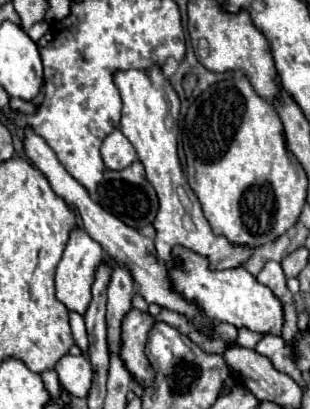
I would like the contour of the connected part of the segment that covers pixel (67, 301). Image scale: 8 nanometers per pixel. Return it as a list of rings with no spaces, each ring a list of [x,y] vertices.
[[[74,229],[56,269],[56,297],[66,305],[68,311],[84,315],[84,311],[88,309],[88,303],[92,299],[90,285],[94,281],[94,271],[102,259],[104,259],[102,247],[94,239],[90,239],[84,229]]]

